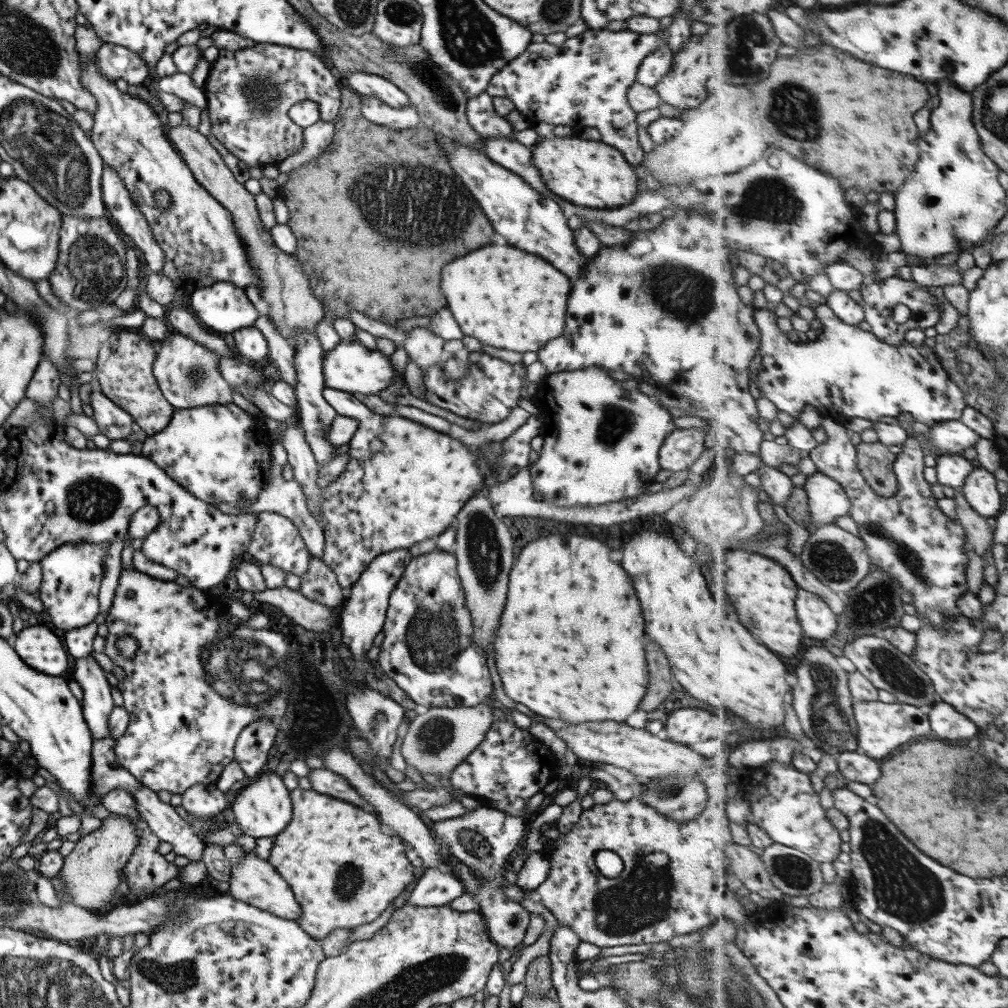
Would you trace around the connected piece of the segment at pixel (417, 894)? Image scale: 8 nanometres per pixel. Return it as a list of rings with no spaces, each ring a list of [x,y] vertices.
[[[421,869],[405,903],[411,906],[446,906],[462,894],[463,886],[453,874],[444,869]]]

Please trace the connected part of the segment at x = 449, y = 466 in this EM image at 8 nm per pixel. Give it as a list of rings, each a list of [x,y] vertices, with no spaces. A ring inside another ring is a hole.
[[[325,387],[321,390],[321,395],[329,406],[333,407],[337,417],[353,418],[359,422],[355,433],[346,442],[349,446],[346,451],[349,459],[342,474],[338,476],[336,482],[324,486],[319,501],[319,510],[325,522],[322,528],[325,546],[319,559],[333,571],[341,588],[353,585],[375,556],[390,550],[407,549],[415,542],[441,534],[455,520],[455,514],[461,510],[461,506],[475,490],[485,490],[488,483],[507,480],[523,467],[530,466],[528,460],[530,442],[538,434],[541,424],[538,415],[530,415],[523,425],[499,442],[503,452],[497,458],[497,462],[489,468],[485,466],[477,448],[471,452],[460,441],[449,435],[443,436],[439,432],[433,432],[431,428],[425,428],[420,423],[395,413],[391,415],[372,413],[351,393]]]

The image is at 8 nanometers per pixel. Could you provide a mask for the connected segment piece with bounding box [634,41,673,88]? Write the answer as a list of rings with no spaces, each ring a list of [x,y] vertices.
[[[663,41],[657,49],[643,58],[635,72],[634,82],[653,88],[661,77],[667,74],[668,66],[671,66],[671,56],[671,49],[666,41]]]

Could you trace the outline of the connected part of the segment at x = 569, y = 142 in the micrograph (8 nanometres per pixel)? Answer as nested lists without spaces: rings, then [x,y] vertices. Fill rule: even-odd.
[[[579,136],[540,138],[531,151],[531,164],[539,170],[541,182],[550,194],[563,198],[575,206],[585,208],[615,208],[629,204],[635,196],[635,176],[625,164],[619,150],[604,141],[589,141]]]

